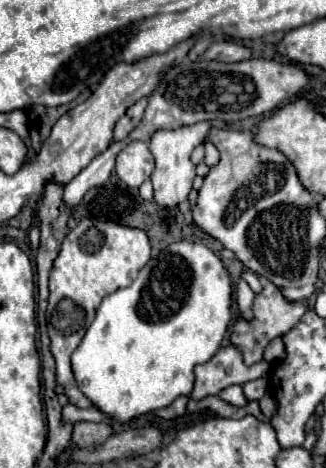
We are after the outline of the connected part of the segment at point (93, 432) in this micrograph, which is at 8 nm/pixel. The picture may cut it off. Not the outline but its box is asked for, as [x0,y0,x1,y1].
[72,423,112,447]

